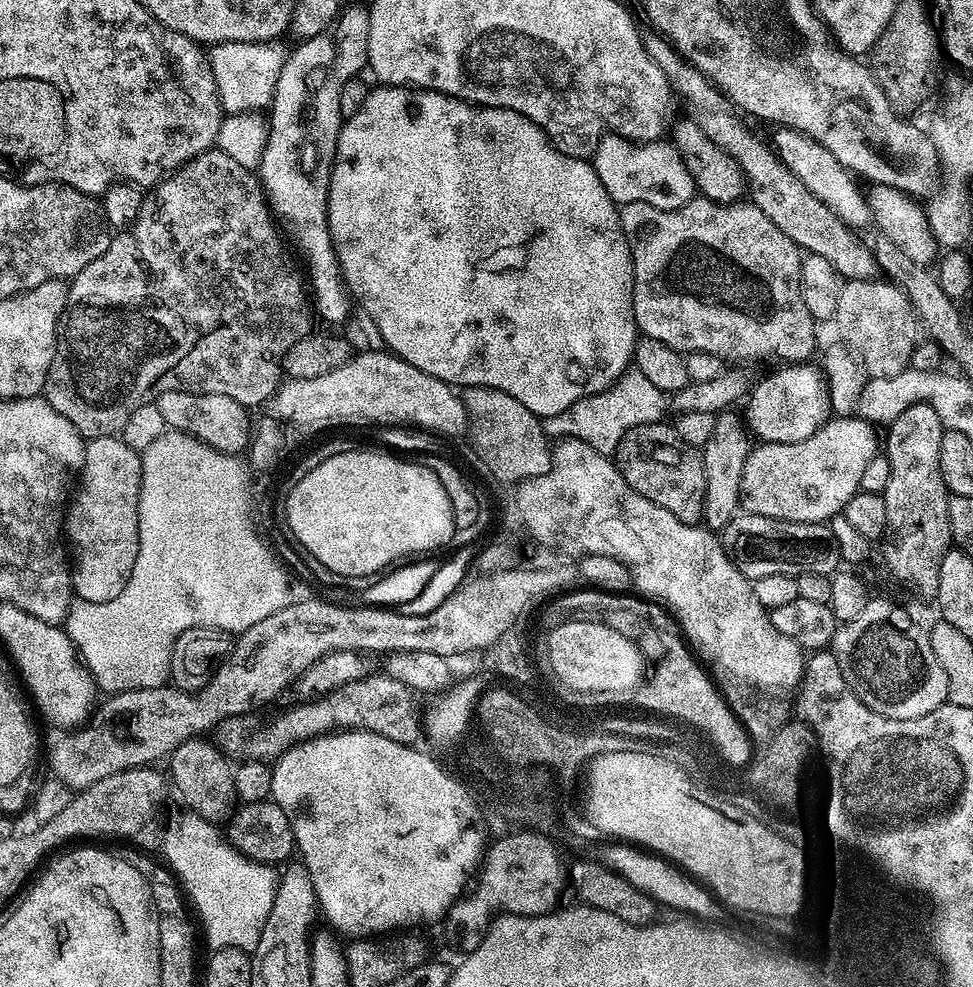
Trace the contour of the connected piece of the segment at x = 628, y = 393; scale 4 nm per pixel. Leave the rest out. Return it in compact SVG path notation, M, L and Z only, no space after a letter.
M629 367L608 388L584 396L574 402L562 414L549 416L543 421L544 434L549 438L567 438L581 440L602 455L611 457L615 453L618 442L634 426L643 424L659 424L670 412L669 393L658 390L636 367Z

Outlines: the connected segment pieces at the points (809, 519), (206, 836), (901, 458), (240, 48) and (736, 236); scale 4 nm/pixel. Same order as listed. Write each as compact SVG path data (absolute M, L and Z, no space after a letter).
M859 415L836 416L825 420L816 433L802 442L757 443L748 453L746 466L742 466L740 508L749 516L778 518L786 522L823 524L831 521L832 517L843 513L846 502L850 502L850 498L860 491L862 474L870 458L878 454L876 432L877 429L867 420L861 420Z
M190 811L183 815L168 840L166 864L182 885L190 904L192 899L204 923L209 949L233 948L249 954L255 952L258 938L262 938L262 926L266 926L266 918L270 918L270 906L274 906L277 869L243 856L228 843L221 829L209 820Z
M929 404L906 406L898 418L887 425L890 462L890 482L882 494L886 502L886 530L882 537L884 544L884 564L888 572L908 592L913 592L920 600L935 601L938 594L938 570L942 570L942 558L953 547L950 518L948 517L948 487L942 482L942 466L938 462L938 450L942 434L946 431L938 414Z
M222 42L207 49L206 59L214 74L216 95L219 96L221 109L225 113L264 110L271 105L278 74L286 59L285 51L277 46L274 42Z
M702 195L693 196L690 202L686 202L681 208L674 210L658 210L658 206L650 206L646 202L630 202L620 208L620 225L626 234L626 242L630 246L632 255L632 301L634 302L634 318L637 329L643 335L650 338L658 338L658 342L666 342L674 350L682 353L705 352L706 354L718 354L725 362L748 362L744 360L758 360L762 356L776 356L780 362L808 362L813 359L812 351L816 348L817 321L812 319L810 310L806 310L806 302L802 298L800 289L800 262L802 259L801 249L796 243L758 206L751 202L731 202L720 204L717 200L707 200Z

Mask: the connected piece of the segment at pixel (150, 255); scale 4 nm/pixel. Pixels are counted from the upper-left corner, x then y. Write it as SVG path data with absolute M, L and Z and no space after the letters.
M209 150L198 154L174 172L169 172L159 184L145 195L140 209L132 223L127 225L117 236L109 239L106 250L83 268L68 284L66 306L60 315L60 325L56 331L56 349L46 374L43 397L66 422L70 422L80 431L85 441L103 436L115 436L126 426L126 418L138 410L138 406L153 403L157 396L170 390L187 390L202 394L226 394L234 402L245 408L255 409L255 404L271 401L276 389L282 383L282 365L286 350L294 346L312 331L314 304L306 287L305 277L296 269L290 253L284 249L284 240L280 237L281 229L268 206L268 197L264 185L257 173L246 166L238 166L230 154L219 150Z

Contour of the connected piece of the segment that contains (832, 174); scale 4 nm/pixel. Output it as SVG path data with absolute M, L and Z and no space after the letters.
M777 127L775 132L775 147L778 149L780 161L794 173L798 182L802 182L802 186L806 186L806 190L814 194L814 198L826 202L826 206L830 206L830 210L834 210L834 214L838 214L838 218L842 218L842 222L846 222L851 228L864 230L864 227L872 224L872 211L862 188L860 192L856 185L857 177L844 168L842 162L838 162L838 158L834 158L830 150L826 150L826 146L792 128Z

